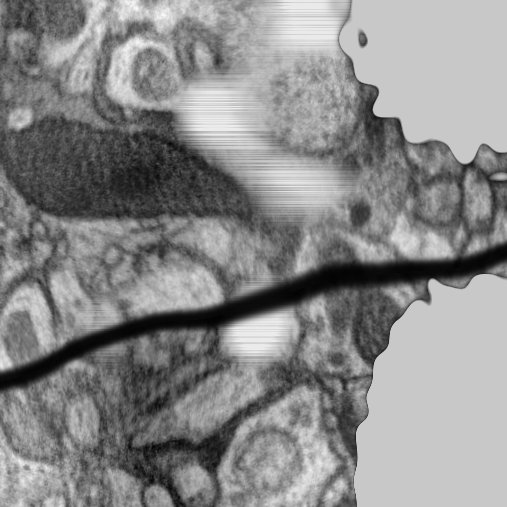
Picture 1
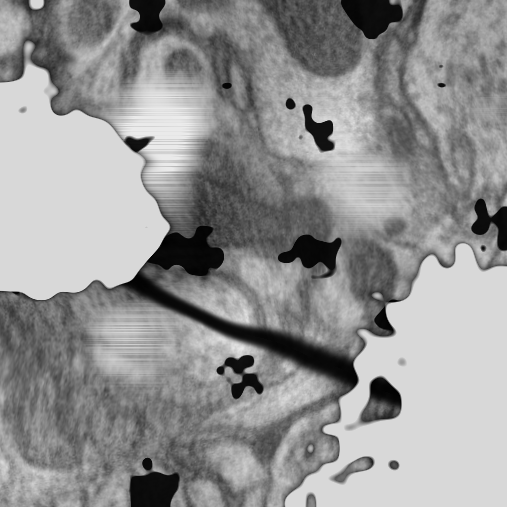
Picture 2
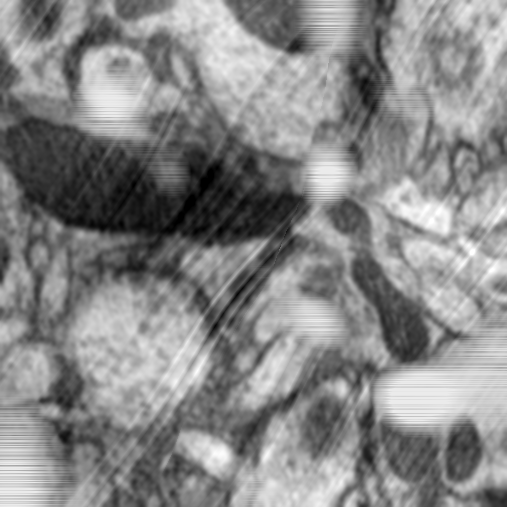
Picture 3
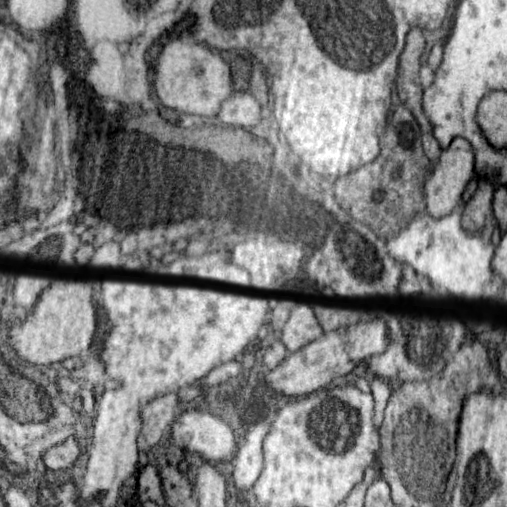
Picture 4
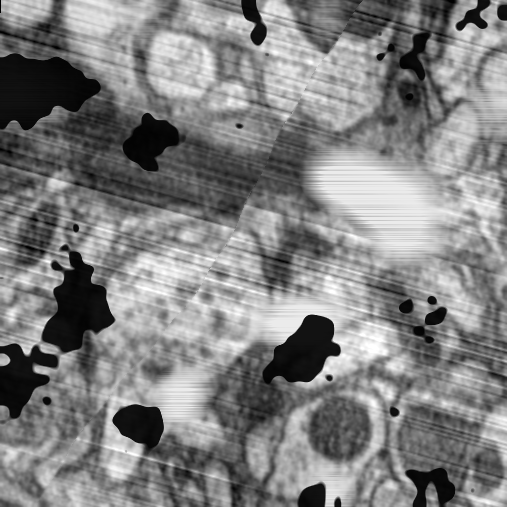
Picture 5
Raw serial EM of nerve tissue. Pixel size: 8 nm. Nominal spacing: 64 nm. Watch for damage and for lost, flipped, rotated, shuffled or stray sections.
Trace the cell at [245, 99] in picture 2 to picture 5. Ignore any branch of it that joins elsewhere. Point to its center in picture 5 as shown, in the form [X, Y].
[247, 70]

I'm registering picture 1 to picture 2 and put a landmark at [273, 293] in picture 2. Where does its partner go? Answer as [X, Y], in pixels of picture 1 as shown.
[243, 268]

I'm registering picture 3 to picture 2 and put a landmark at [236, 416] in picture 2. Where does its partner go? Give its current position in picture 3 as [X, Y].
[205, 416]

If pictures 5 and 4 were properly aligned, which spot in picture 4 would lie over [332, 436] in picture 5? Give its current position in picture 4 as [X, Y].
[325, 433]

